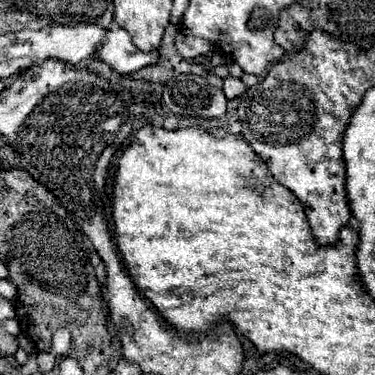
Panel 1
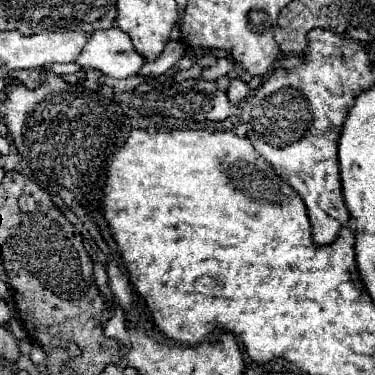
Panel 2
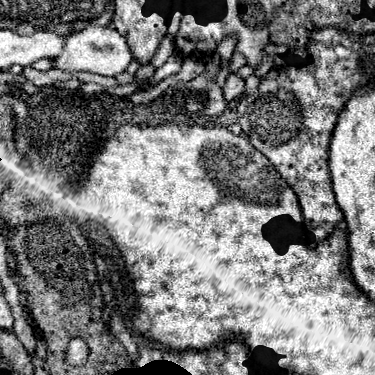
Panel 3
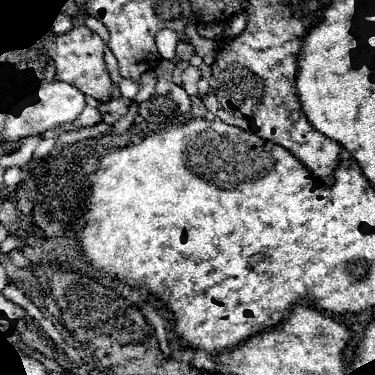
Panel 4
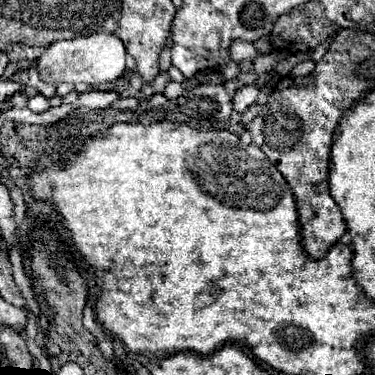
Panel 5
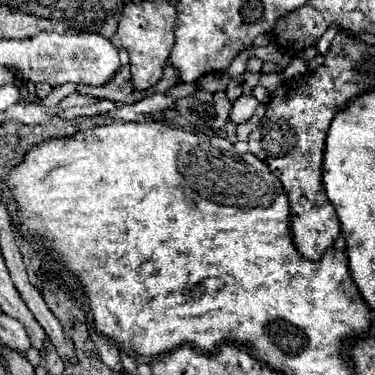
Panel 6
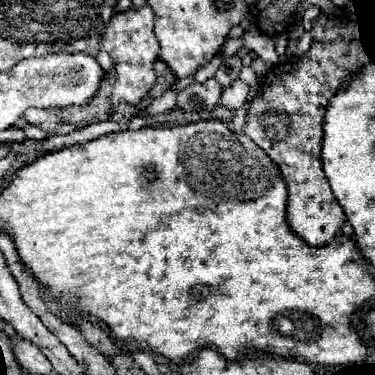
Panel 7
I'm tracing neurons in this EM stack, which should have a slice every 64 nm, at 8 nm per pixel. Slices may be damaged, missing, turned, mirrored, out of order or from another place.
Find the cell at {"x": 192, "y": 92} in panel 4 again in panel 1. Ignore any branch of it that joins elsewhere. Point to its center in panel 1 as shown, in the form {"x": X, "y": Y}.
{"x": 233, "y": 88}

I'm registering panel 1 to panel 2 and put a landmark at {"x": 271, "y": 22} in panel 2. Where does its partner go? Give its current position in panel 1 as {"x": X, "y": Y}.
{"x": 272, "y": 19}

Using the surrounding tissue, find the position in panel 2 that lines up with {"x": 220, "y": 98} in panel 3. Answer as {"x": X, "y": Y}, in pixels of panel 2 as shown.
{"x": 226, "y": 101}

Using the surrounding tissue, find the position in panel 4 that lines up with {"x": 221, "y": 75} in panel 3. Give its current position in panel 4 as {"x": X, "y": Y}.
{"x": 173, "y": 74}

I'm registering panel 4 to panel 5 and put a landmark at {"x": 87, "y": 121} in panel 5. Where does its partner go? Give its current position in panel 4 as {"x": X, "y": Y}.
{"x": 67, "y": 168}

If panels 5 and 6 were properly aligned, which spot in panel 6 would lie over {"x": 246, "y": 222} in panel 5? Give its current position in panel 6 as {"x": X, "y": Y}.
{"x": 248, "y": 220}

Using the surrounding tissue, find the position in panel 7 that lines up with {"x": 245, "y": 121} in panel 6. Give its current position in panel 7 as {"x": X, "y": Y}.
{"x": 236, "y": 101}

